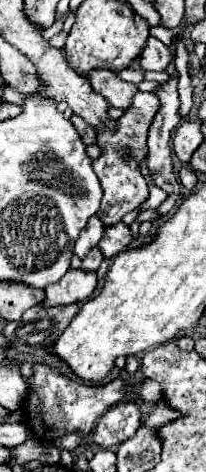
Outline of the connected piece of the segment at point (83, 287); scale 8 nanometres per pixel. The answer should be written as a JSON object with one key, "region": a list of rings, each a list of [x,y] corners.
{"region":[[[68,269],[68,273],[46,287],[46,301],[44,305],[70,305],[86,301],[94,289],[96,289],[96,273],[94,271],[82,271],[82,269]]]}

